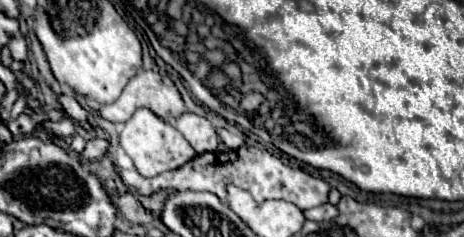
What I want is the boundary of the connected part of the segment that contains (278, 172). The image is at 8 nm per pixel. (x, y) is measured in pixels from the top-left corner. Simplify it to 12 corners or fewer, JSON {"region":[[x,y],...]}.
{"region":[[248,144],[198,154],[144,178],[114,164],[142,196],[166,188],[212,192],[226,184],[256,202],[302,210],[326,204],[328,182]]}

